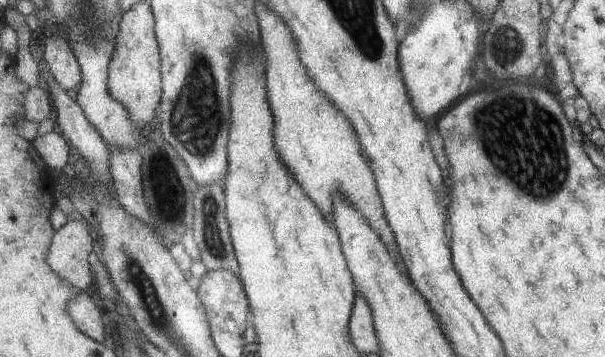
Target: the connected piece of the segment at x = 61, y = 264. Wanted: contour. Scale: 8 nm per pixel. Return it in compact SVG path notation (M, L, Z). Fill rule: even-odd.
M85 219L69 221L62 229L55 231L47 258L58 275L82 292L90 291L90 285L93 284L88 257L94 247L94 232Z

